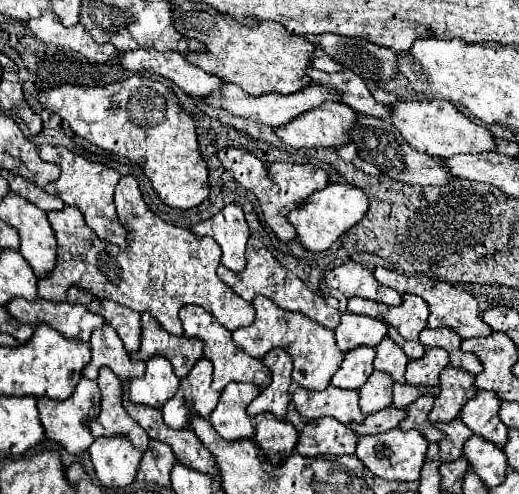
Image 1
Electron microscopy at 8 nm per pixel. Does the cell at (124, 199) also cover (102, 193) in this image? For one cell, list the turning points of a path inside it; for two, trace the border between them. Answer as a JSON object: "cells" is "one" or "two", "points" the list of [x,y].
{"cells":"two","points":[[127,239],[126,229],[118,218],[113,199],[121,176]]}

